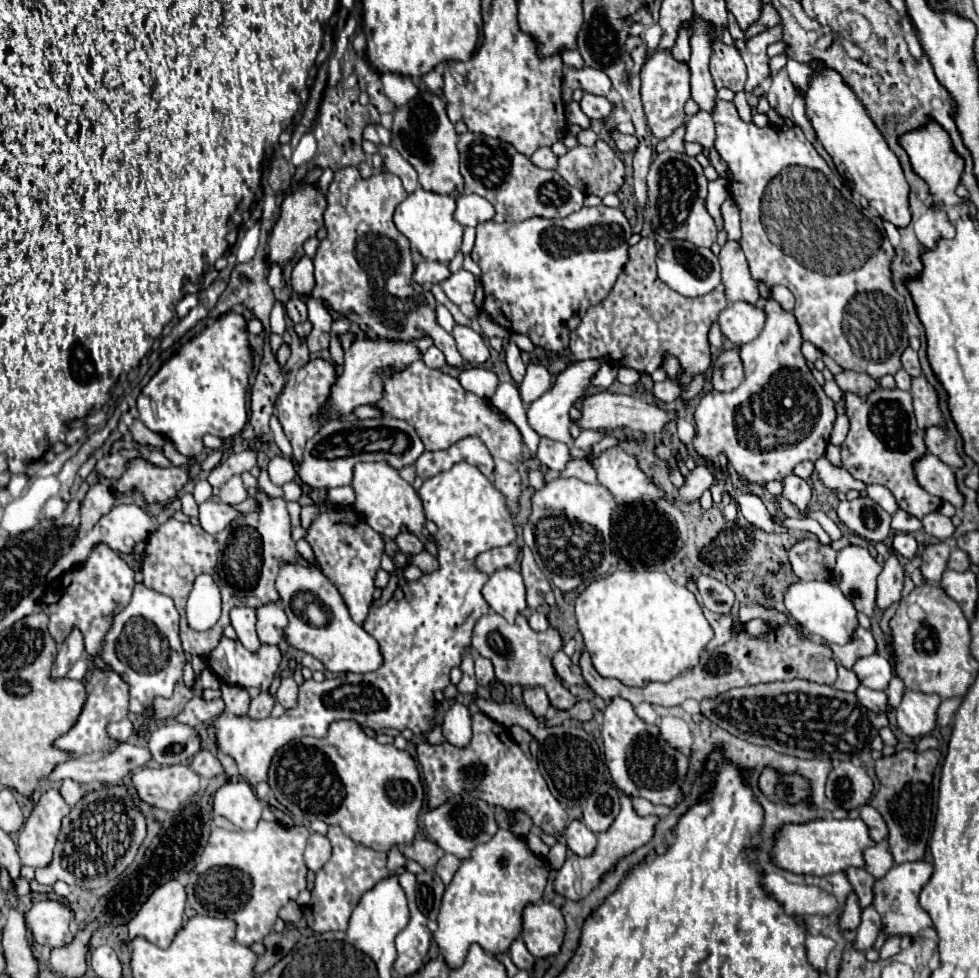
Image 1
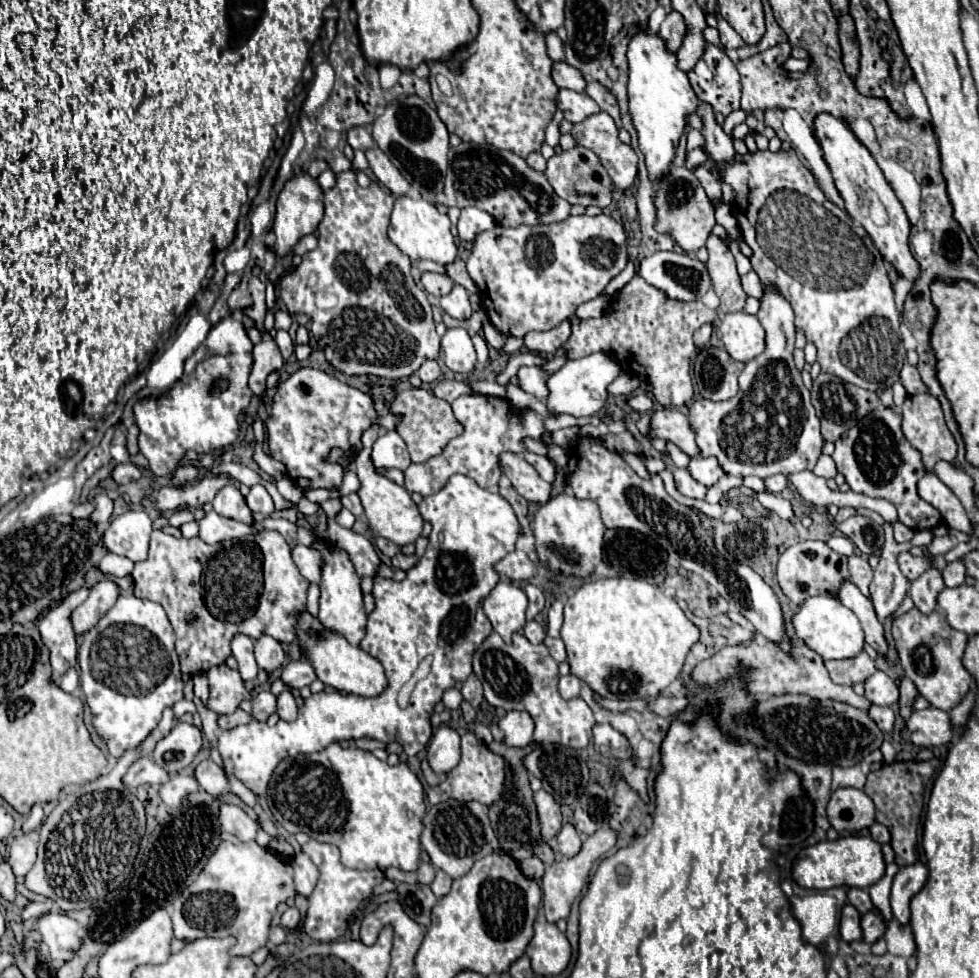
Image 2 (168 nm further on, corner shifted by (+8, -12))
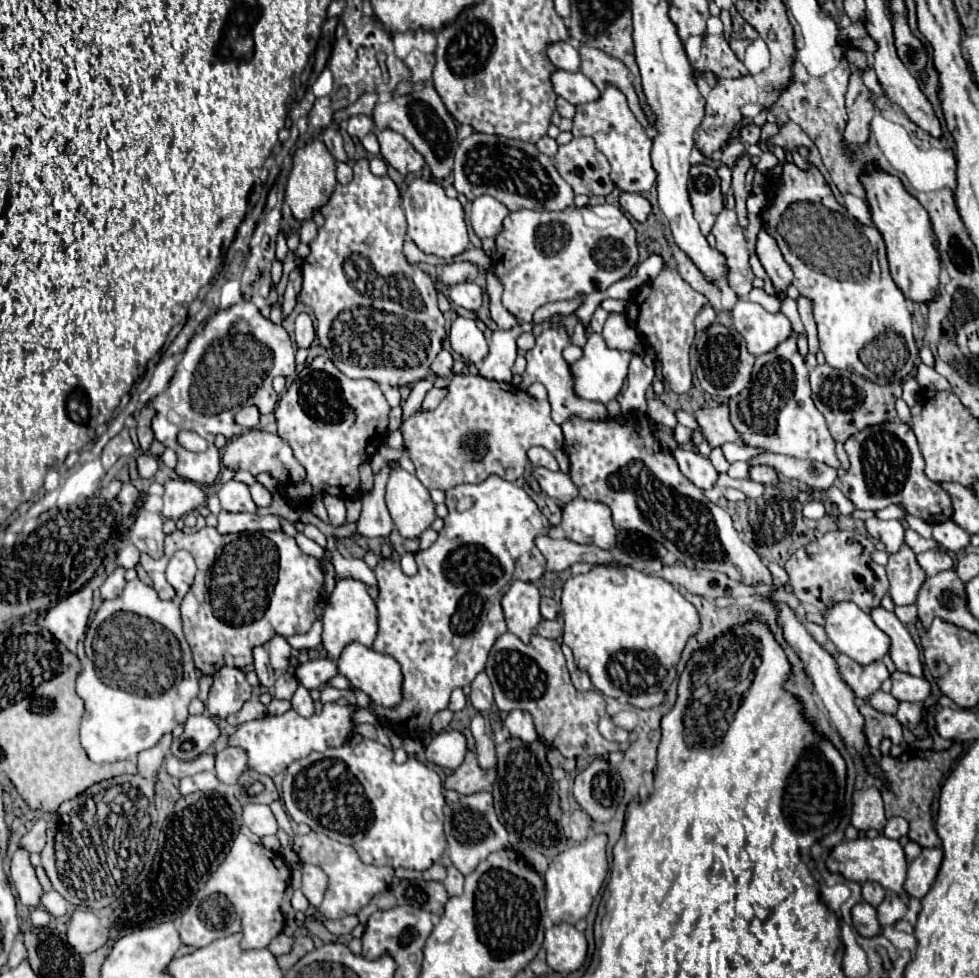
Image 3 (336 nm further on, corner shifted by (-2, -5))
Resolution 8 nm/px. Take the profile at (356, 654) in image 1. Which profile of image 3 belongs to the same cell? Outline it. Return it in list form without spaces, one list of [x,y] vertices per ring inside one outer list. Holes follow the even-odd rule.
[[[351,643],[343,649],[339,661],[337,661],[339,673],[345,675],[353,687],[361,689],[363,693],[367,693],[371,697],[371,701],[375,705],[383,705],[383,707],[397,707],[401,703],[401,687],[403,687],[403,673],[401,673],[401,665],[389,657],[389,655],[381,655],[373,649],[367,649],[365,645],[359,643]]]

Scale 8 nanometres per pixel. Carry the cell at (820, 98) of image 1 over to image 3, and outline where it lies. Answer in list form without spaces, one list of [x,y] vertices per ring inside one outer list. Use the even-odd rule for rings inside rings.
[[[873,171],[869,175],[861,177],[865,189],[867,189],[867,201],[871,207],[873,225],[879,229],[879,233],[885,239],[887,245],[887,259],[889,269],[895,285],[903,291],[903,297],[915,303],[931,303],[939,293],[939,253],[937,253],[937,239],[929,221],[927,211],[915,197],[911,197],[901,181],[893,175],[887,175],[883,171]]]

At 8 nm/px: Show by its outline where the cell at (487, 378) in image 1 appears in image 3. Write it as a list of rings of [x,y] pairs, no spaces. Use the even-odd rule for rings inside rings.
[[[431,389],[425,399],[423,399],[423,409],[435,409],[435,405],[439,405],[439,401],[445,397],[445,389]]]

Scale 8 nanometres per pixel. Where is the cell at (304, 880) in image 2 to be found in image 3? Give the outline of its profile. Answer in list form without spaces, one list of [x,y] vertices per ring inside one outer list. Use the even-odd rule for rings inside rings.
[[[303,865],[301,891],[307,897],[309,905],[319,907],[321,901],[323,901],[325,889],[327,889],[327,875],[323,873],[323,869],[319,869],[315,865]]]

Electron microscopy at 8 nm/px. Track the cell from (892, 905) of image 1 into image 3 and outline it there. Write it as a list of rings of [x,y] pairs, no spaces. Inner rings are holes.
[[[931,847],[923,849],[917,859],[911,861],[909,871],[907,871],[907,881],[905,881],[905,891],[911,897],[921,899],[933,885],[939,865],[943,861],[943,849],[941,847]]]

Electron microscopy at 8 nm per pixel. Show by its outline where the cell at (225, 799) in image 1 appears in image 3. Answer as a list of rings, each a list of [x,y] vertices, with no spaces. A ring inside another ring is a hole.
[[[245,805],[243,807],[243,823],[257,837],[267,837],[277,833],[277,821],[269,809],[269,805]]]

